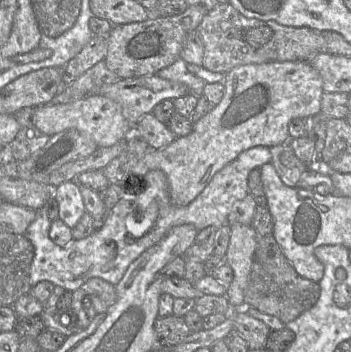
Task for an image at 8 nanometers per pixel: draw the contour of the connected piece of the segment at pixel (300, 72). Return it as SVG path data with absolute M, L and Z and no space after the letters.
M285 61L285 62L268 62L262 64L247 64L233 68L225 76L225 93L219 104L213 107L213 109L203 116L199 121L194 124L193 131L184 137L177 138L170 145L162 149L150 149L145 156L139 160L131 172L131 176L141 179L139 184L142 184L144 176L151 170L161 170L167 177L169 185L169 193L171 202L177 206L186 206L191 203L209 184L214 175L223 169L226 165L235 160L242 152L256 147L266 146L273 147L282 143L287 143L290 140L289 135L289 123L295 118L308 118L316 114L321 113L321 102L324 94L323 80L319 72L307 61Z

